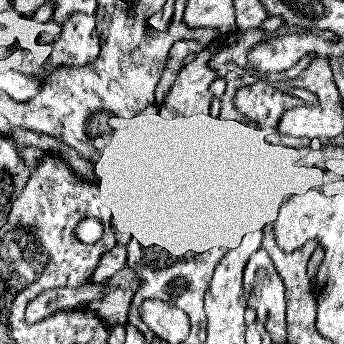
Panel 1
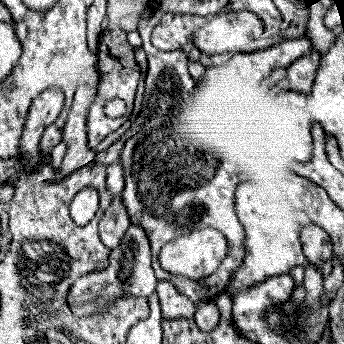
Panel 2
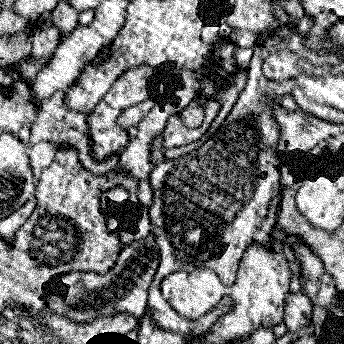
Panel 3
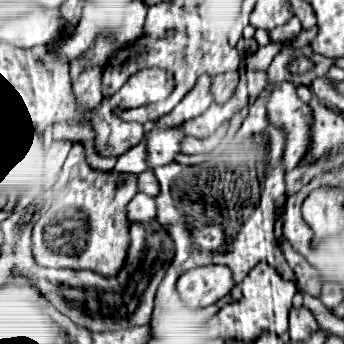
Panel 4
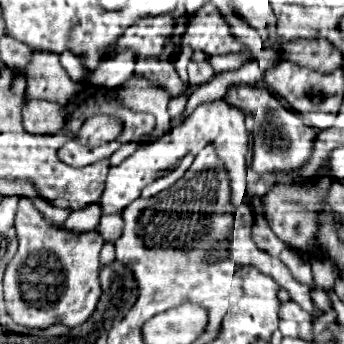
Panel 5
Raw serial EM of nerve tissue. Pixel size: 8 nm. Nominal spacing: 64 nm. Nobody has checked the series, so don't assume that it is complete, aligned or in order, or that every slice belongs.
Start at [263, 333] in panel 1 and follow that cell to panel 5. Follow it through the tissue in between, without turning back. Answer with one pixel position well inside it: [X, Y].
[294, 321]

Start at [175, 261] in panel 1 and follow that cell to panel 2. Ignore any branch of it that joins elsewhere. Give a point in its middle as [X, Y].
[180, 168]

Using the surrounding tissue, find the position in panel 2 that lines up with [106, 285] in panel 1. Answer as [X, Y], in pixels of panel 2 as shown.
[122, 253]

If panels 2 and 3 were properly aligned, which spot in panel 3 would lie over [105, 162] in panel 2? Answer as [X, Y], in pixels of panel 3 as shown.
[140, 175]

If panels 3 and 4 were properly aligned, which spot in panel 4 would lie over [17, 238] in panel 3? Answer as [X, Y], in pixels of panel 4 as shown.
[23, 233]

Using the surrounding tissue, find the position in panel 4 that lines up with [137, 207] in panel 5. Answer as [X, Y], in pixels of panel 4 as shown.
[174, 172]

